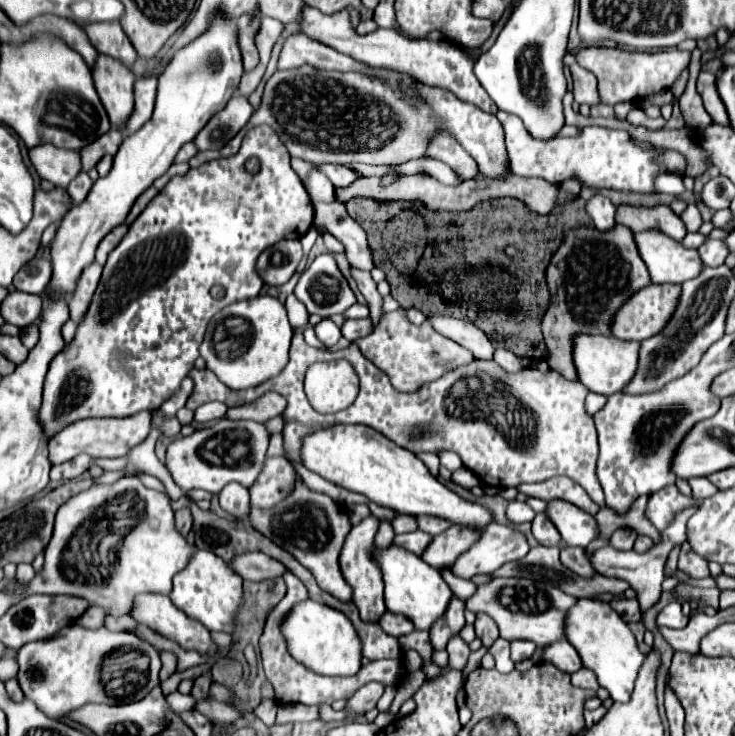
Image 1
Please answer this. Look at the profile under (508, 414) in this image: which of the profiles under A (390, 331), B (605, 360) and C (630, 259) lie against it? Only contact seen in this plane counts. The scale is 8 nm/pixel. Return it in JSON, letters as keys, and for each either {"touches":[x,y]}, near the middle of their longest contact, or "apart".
{"A":{"touches":[389,378]},"B":{"touches":[584,385]},"C":{"touches":[563,376]}}

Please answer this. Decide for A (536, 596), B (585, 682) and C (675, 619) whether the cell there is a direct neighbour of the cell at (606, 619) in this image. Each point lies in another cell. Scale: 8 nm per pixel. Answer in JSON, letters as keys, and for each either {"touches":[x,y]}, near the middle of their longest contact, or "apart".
{"A":{"touches":[566,618]},"B":{"touches":[594,674]},"C":"apart"}

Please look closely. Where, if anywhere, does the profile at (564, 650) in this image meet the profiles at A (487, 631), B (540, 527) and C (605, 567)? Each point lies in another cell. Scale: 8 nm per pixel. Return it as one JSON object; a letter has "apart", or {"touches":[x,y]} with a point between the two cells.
{"A":"apart","B":"apart","C":"apart"}

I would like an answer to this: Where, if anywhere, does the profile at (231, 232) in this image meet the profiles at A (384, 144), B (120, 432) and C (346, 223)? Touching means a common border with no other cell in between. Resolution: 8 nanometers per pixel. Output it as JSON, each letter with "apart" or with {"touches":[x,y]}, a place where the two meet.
{"A":{"touches":[241,144]},"B":{"touches":[99,416]},"C":{"touches":[314,213]}}

